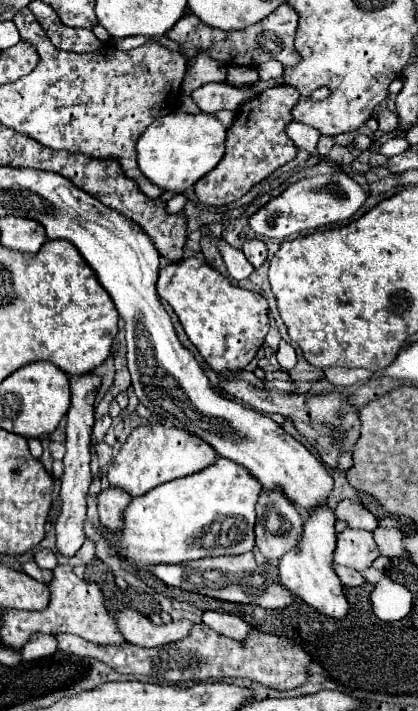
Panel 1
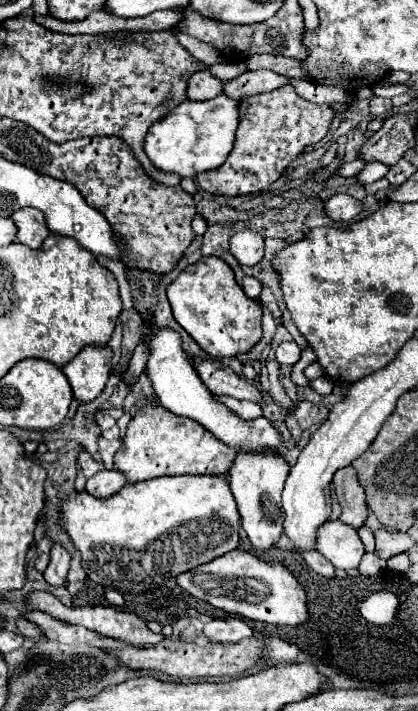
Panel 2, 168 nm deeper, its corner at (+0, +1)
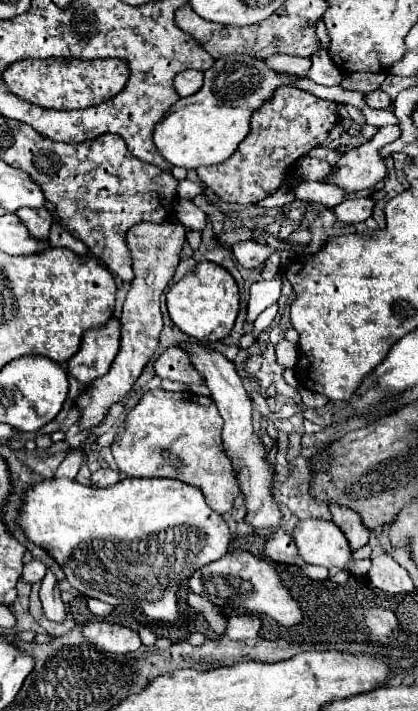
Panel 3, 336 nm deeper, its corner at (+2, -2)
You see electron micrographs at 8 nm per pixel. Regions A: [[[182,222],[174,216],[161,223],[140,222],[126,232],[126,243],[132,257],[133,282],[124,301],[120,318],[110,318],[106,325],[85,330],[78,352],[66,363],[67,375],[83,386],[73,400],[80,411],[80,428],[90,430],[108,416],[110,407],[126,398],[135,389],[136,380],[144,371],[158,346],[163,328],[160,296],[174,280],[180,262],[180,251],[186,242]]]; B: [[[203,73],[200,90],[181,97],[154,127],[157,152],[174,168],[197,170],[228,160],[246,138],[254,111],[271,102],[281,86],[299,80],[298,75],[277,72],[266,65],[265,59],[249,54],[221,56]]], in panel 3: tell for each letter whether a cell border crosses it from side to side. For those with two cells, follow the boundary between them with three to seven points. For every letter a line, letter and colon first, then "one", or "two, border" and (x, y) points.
A: two, border (121, 317), (118, 349), (107, 372), (95, 377), (83, 387)
B: one

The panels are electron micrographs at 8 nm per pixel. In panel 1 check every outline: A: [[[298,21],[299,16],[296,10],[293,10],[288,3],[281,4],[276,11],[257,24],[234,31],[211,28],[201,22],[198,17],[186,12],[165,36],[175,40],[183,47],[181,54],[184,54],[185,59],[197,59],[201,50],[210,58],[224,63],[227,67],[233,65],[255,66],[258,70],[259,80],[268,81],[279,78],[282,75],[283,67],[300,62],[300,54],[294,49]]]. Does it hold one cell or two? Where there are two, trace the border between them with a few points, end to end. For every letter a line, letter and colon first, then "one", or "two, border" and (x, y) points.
A: two, border (283, 66), (275, 59), (268, 59), (257, 67)

